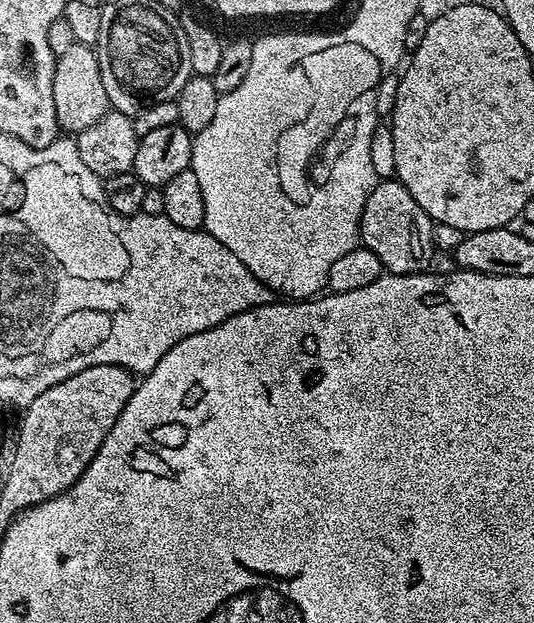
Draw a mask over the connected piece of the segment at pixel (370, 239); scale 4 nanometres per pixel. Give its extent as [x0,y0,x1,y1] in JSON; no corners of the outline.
[360,179,436,274]

